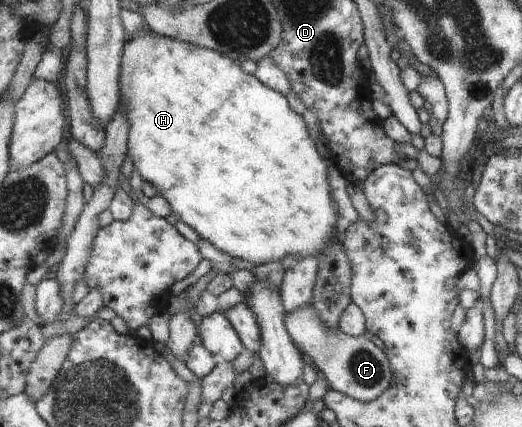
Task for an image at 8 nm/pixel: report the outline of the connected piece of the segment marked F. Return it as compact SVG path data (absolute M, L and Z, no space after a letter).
M313 304L287 313L285 324L297 350L325 377L329 388L364 402L379 398L389 388L389 357L377 340L364 336L349 336L341 328L327 328L321 322L319 312Z

